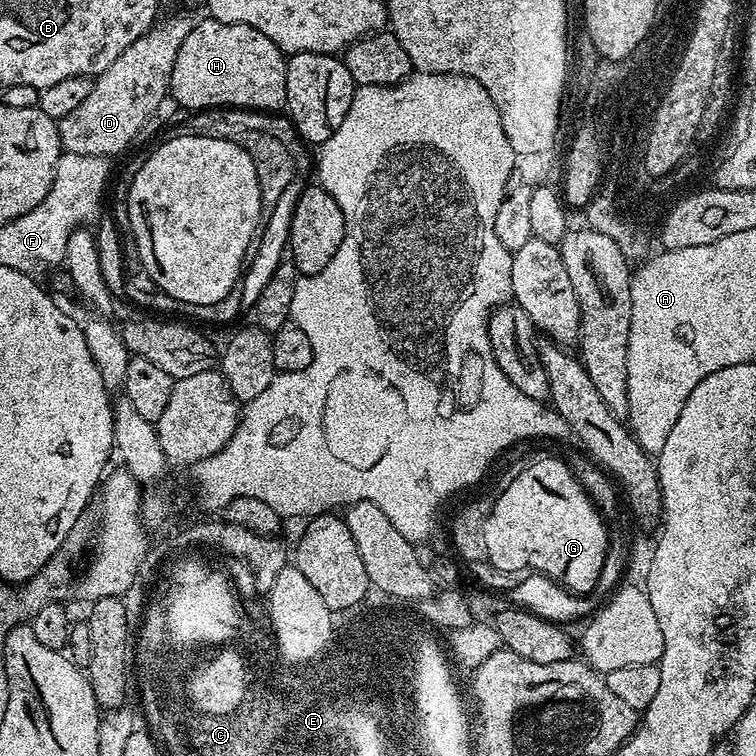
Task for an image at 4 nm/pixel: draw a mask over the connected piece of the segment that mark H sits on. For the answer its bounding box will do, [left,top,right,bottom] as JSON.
[170,18,288,110]

